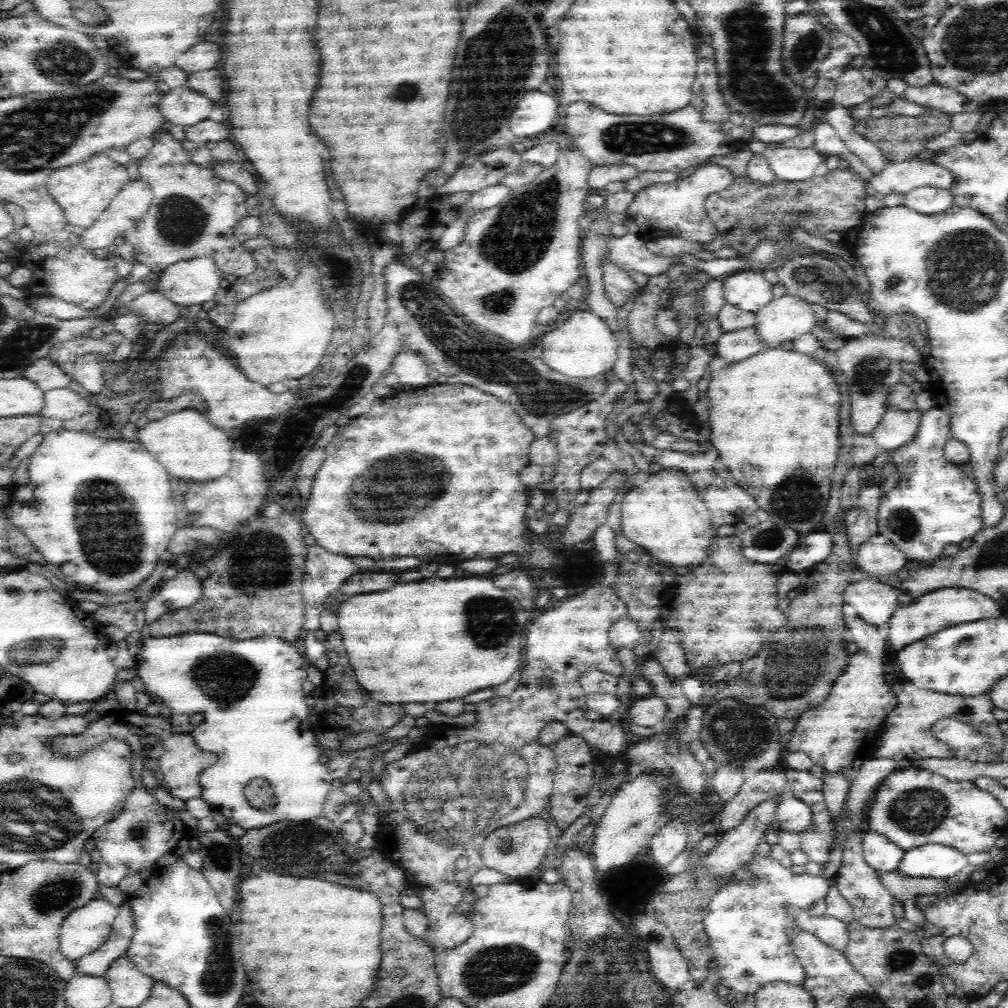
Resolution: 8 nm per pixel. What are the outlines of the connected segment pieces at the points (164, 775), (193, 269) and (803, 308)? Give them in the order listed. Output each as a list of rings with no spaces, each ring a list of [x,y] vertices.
[[[172,734],[163,740],[163,755],[159,759],[157,773],[161,778],[161,786],[172,792],[183,801],[200,798],[203,790],[199,776],[212,764],[216,764],[216,754],[206,752],[196,746],[192,734]]]
[[[212,257],[183,260],[159,276],[157,290],[181,307],[204,304],[214,298],[223,278]]]
[[[798,296],[774,297],[766,306],[754,312],[755,327],[766,348],[780,347],[810,333],[817,325],[812,304]]]

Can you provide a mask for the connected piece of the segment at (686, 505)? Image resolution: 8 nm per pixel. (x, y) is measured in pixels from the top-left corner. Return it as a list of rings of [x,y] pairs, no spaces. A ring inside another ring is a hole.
[[[673,466],[672,468],[662,468],[660,472],[652,474],[646,482],[632,487],[622,498],[620,504],[622,533],[631,542],[648,550],[648,555],[652,554],[654,560],[663,566],[687,568],[699,566],[708,557],[717,532],[710,526],[706,505],[694,488],[693,482],[688,480],[688,475]]]

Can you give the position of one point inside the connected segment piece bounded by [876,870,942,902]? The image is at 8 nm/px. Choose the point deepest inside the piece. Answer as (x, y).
(900, 886)

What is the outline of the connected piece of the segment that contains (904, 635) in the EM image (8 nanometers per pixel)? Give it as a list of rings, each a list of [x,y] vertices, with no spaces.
[[[963,587],[934,590],[934,592],[924,594],[924,596],[916,598],[914,602],[910,602],[894,612],[894,616],[890,618],[888,644],[894,650],[902,650],[904,646],[918,642],[920,638],[926,638],[926,636],[949,626],[964,625],[968,622],[985,620],[1001,614],[1003,614],[1001,607],[996,601],[985,594],[974,592],[974,590]]]

